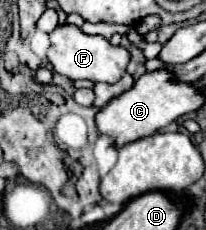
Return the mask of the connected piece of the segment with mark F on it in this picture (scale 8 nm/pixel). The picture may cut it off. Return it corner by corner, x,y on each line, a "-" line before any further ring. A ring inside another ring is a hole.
59,25
51,35
51,47
47,51
47,59
51,61
53,69
67,79
89,79
93,83
117,83
131,61
131,51
125,47
111,45
105,37
99,35
85,35
75,25

